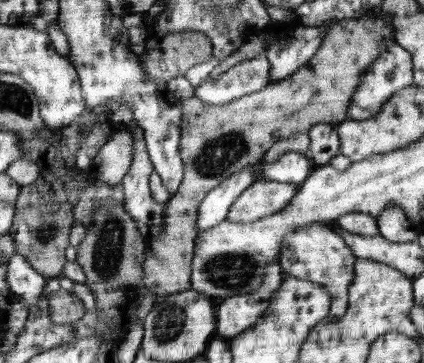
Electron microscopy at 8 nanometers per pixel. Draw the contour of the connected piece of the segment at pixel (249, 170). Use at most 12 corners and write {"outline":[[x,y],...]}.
{"outline":[[258,163],[217,185],[201,201],[198,233],[227,219],[236,198],[256,181]]}

